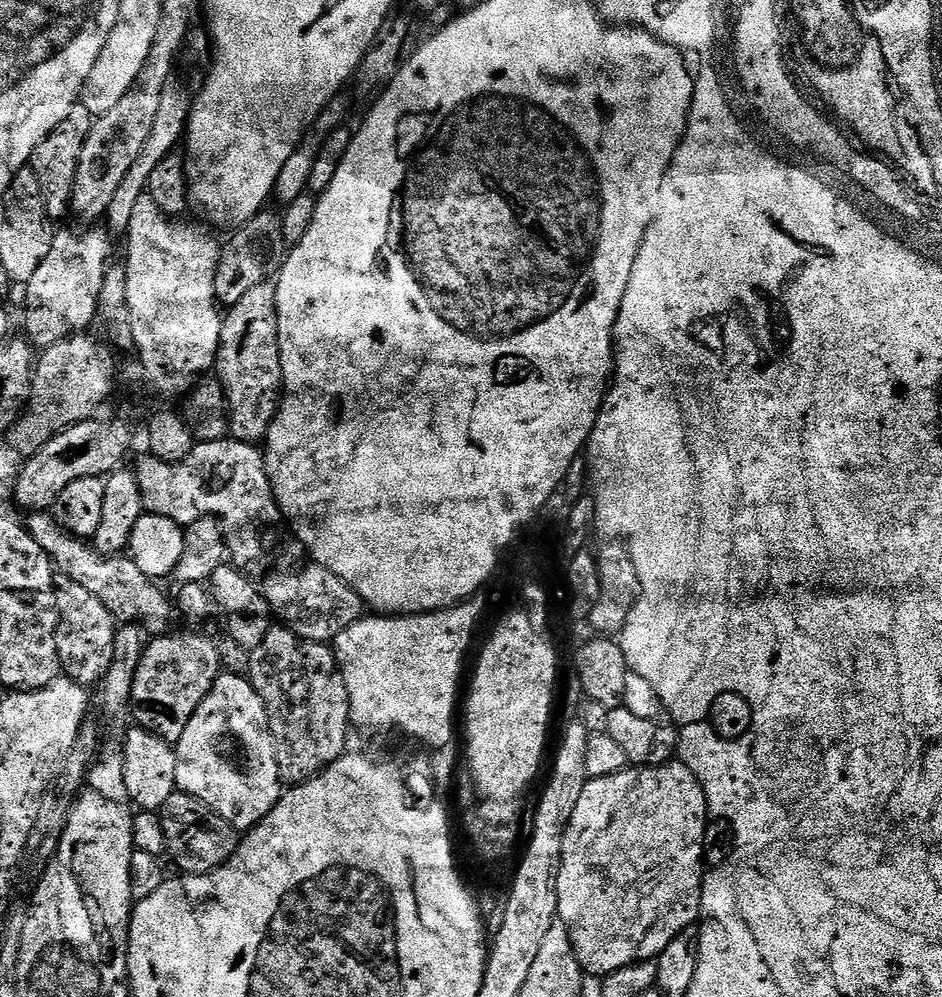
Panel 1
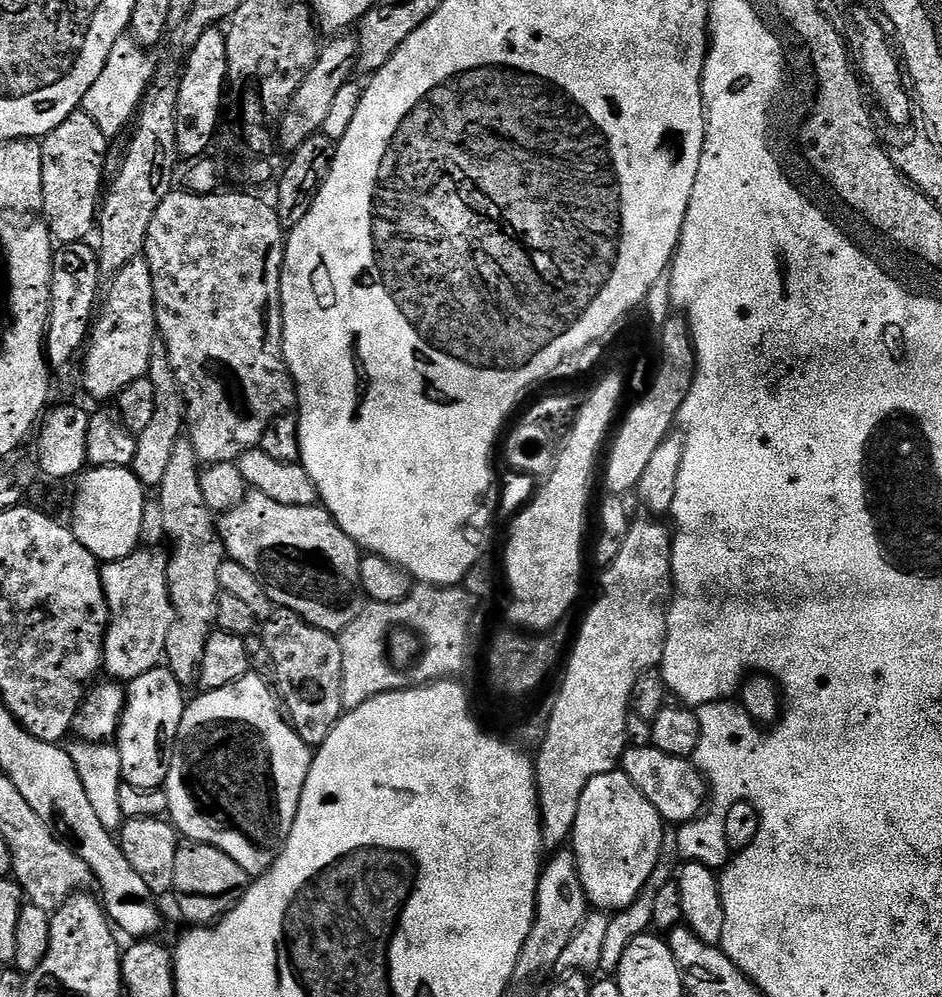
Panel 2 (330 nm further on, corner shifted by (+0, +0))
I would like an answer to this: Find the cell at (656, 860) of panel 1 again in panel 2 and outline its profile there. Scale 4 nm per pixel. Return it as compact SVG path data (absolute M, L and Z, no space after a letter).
M617 770L590 778L578 802L570 850L576 856L576 869L593 909L619 914L635 904L660 864L664 831L666 825L658 810L642 798L642 790L624 772Z

